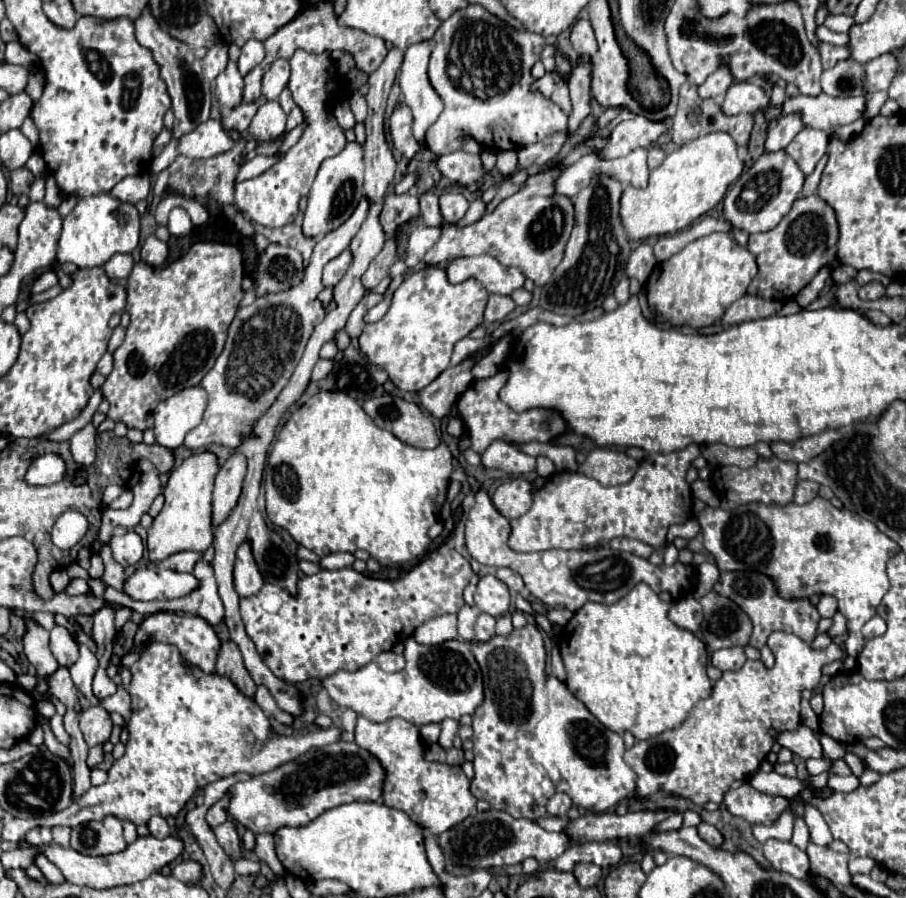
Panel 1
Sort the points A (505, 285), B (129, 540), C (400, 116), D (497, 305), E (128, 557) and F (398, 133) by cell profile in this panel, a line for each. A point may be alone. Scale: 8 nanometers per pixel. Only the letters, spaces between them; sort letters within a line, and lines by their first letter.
A
B E
C F
D

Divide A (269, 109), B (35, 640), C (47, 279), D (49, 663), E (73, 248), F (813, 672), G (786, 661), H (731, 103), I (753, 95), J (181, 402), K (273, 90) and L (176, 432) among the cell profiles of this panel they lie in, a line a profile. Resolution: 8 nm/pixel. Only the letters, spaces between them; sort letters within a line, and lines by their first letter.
A
B D
C
E
F G
H I
J L
K

